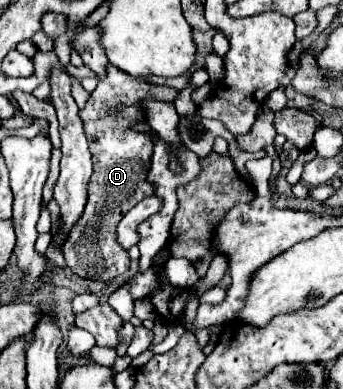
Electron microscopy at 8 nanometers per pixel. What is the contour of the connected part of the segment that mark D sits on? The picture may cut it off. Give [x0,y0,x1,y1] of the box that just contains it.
[63,64,179,282]

